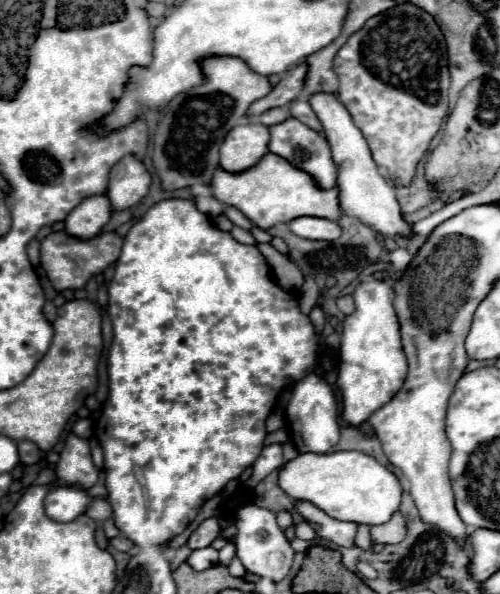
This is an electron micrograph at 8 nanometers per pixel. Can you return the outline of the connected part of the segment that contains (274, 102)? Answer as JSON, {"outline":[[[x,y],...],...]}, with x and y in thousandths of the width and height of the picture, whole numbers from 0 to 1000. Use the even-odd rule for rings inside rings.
{"outline":[[[604,101],[604,104],[596,104],[592,118],[572,125],[540,158],[532,158],[528,165],[504,172],[492,195],[504,199],[504,195],[520,195],[524,189],[532,189],[540,182],[552,182],[552,178],[576,178],[584,168],[596,165],[596,158],[604,152],[608,128],[612,128],[612,104]]]}

